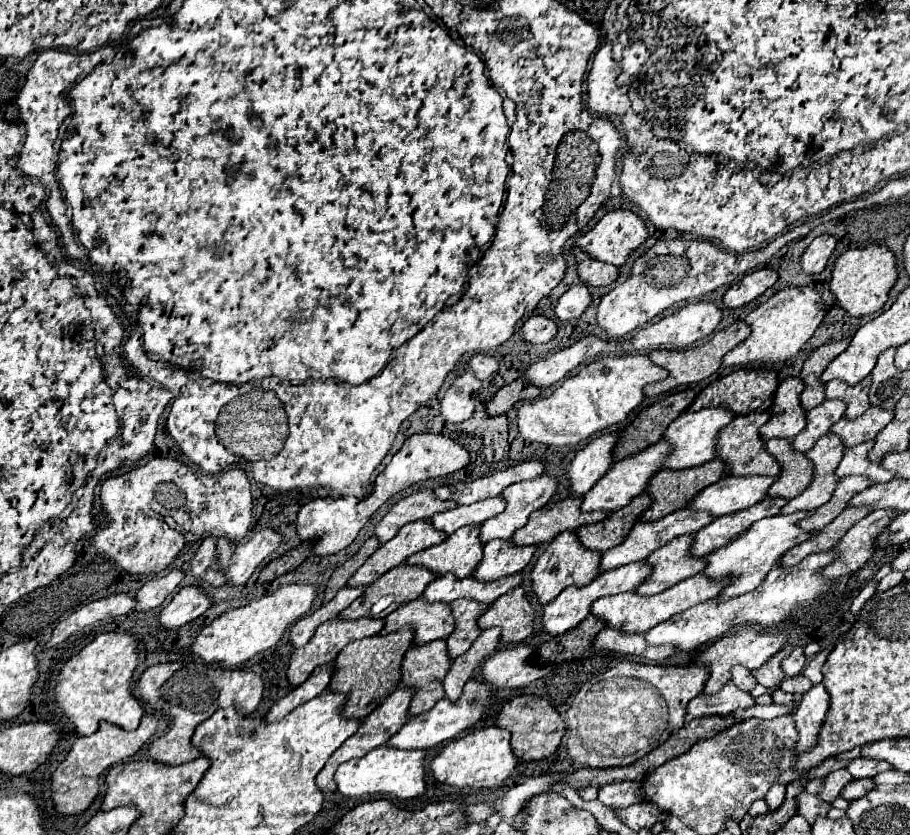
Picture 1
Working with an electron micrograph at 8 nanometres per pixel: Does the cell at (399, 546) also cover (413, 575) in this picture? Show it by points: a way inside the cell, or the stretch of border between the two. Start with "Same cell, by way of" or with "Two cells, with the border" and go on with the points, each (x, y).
Two cells, with the border (365, 588), (374, 583), (386, 571), (404, 564)

